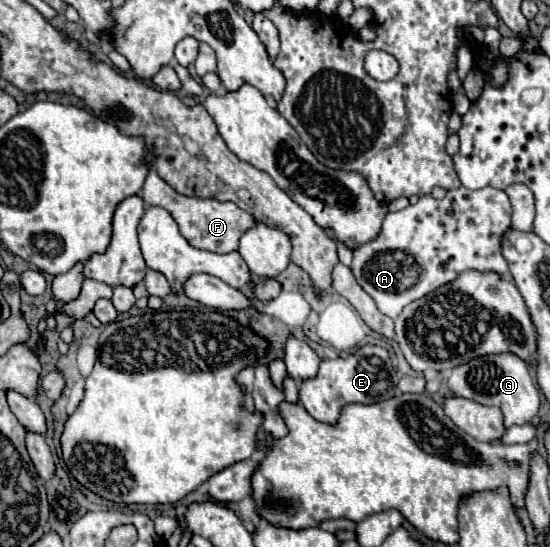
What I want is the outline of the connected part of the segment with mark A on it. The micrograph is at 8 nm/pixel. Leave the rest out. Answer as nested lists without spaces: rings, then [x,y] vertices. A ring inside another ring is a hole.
[[[459,186],[449,190],[443,200],[423,196],[413,206],[399,212],[389,212],[385,216],[381,234],[353,250],[351,270],[359,286],[375,300],[379,312],[389,318],[397,318],[407,304],[431,294],[435,288],[445,286],[447,282],[453,282],[459,274],[463,274],[463,270],[495,270],[495,274],[503,274],[503,278],[509,276],[509,264],[501,256],[501,240],[507,230],[511,230],[511,204],[503,190],[467,190],[465,186]]]

